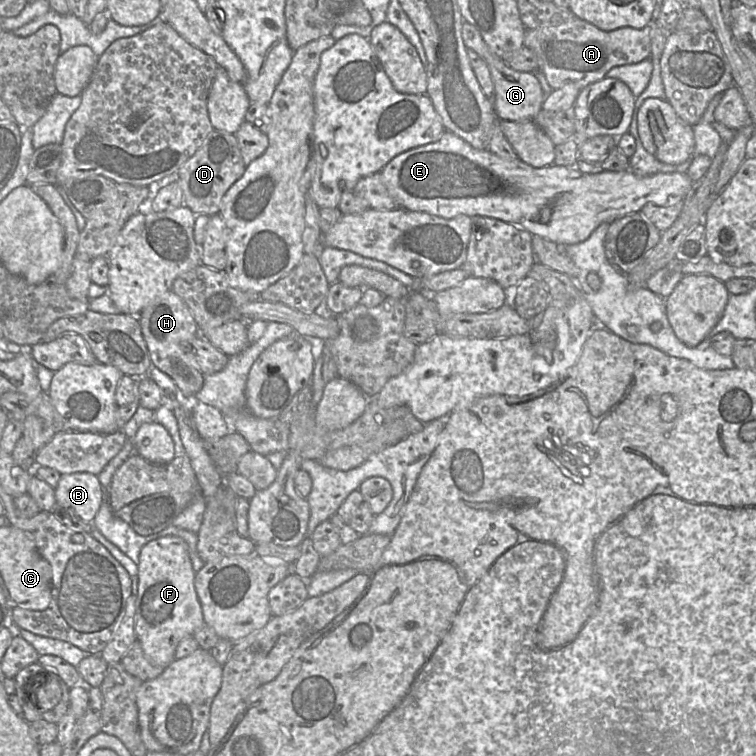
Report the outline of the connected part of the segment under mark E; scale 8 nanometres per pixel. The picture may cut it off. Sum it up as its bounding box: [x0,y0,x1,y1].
[379,132,694,246]

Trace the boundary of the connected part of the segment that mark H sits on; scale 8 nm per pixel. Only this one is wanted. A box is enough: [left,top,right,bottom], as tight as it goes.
[139,291,205,398]

